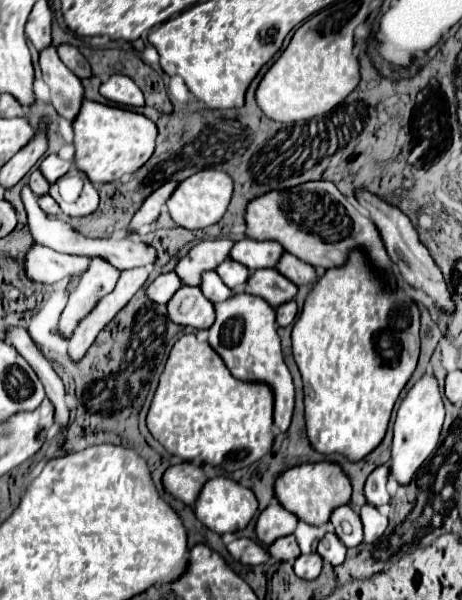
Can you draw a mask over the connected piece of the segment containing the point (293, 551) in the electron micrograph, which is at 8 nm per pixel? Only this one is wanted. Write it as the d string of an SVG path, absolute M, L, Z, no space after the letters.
M293 535L277 539L273 545L269 545L269 555L275 561L295 561L299 557L299 547Z

